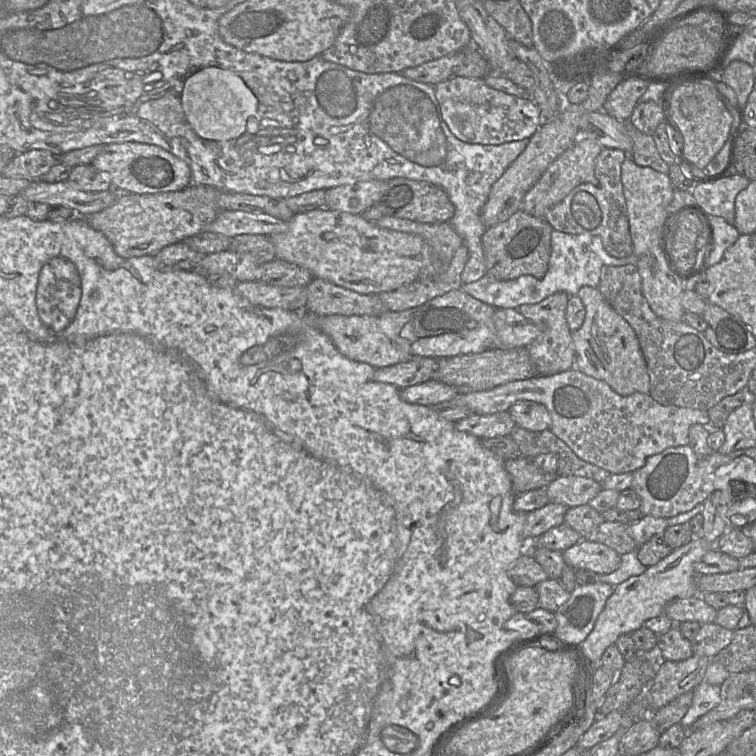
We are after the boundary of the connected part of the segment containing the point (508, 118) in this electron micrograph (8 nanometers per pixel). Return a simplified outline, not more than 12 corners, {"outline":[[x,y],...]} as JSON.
{"outline":[[452,76],[434,88],[462,142],[529,140],[540,126],[530,97],[484,79]]}

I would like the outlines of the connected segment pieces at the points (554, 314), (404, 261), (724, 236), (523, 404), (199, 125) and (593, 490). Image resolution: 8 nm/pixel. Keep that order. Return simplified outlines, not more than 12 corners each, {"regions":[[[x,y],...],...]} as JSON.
{"regions":[[[557,292],[518,311],[541,329],[527,347],[537,376],[575,366],[566,320]],[[294,214],[276,258],[360,294],[408,285],[421,237],[360,214]],[[707,215],[713,245],[703,271],[719,263],[739,238],[723,218]],[[522,400],[508,410],[516,425],[550,430],[552,418],[540,403]],[[212,66],[184,83],[187,121],[218,141],[257,133],[257,97]],[[557,476],[546,490],[550,502],[571,508],[602,490],[591,478]]]}

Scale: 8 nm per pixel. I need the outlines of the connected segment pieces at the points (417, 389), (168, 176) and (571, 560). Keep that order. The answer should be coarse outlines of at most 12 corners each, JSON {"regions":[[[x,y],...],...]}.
{"regions":[[[432,379],[400,390],[403,401],[427,406],[458,391]],[[110,143],[90,163],[120,193],[191,184],[189,165],[154,144]],[[582,539],[562,552],[565,564],[610,574],[621,555]]]}

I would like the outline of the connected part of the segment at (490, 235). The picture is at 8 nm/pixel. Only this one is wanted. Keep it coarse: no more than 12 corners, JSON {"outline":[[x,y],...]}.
{"outline":[[523,210],[482,236],[486,275],[542,279],[553,228]]}

